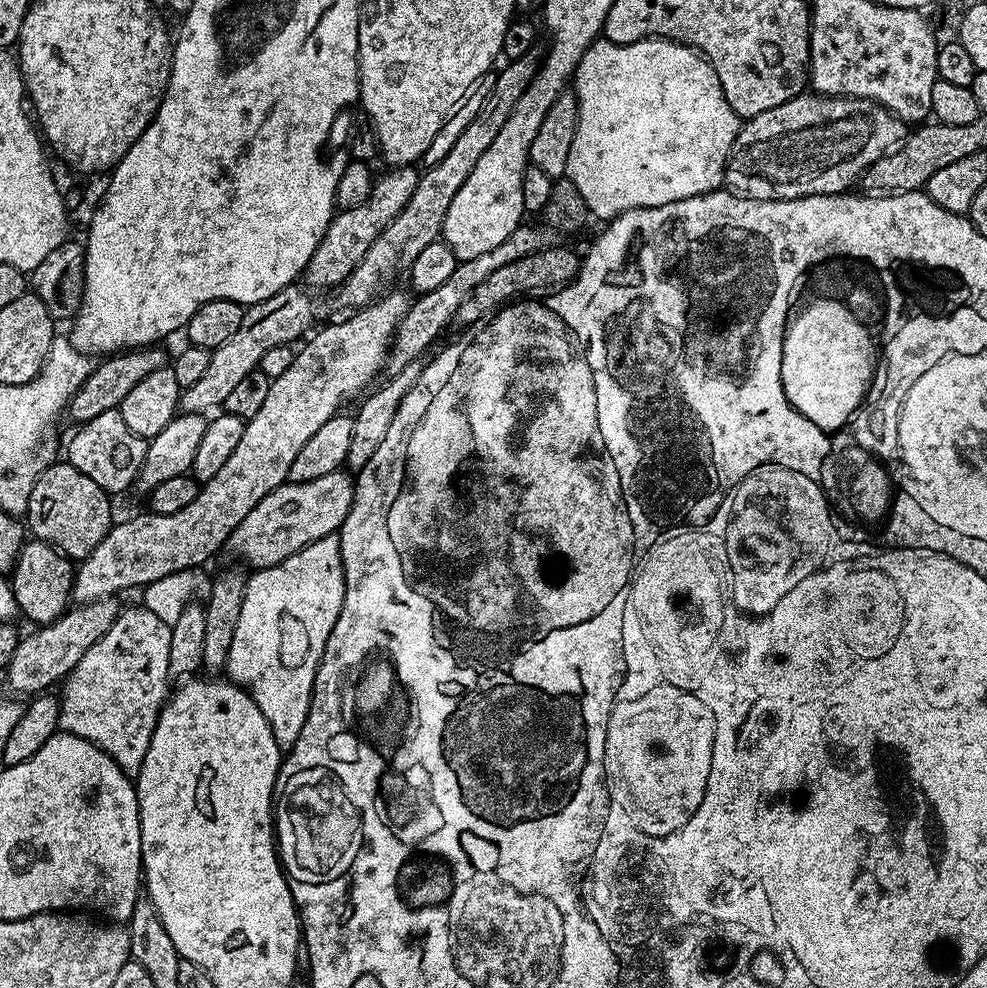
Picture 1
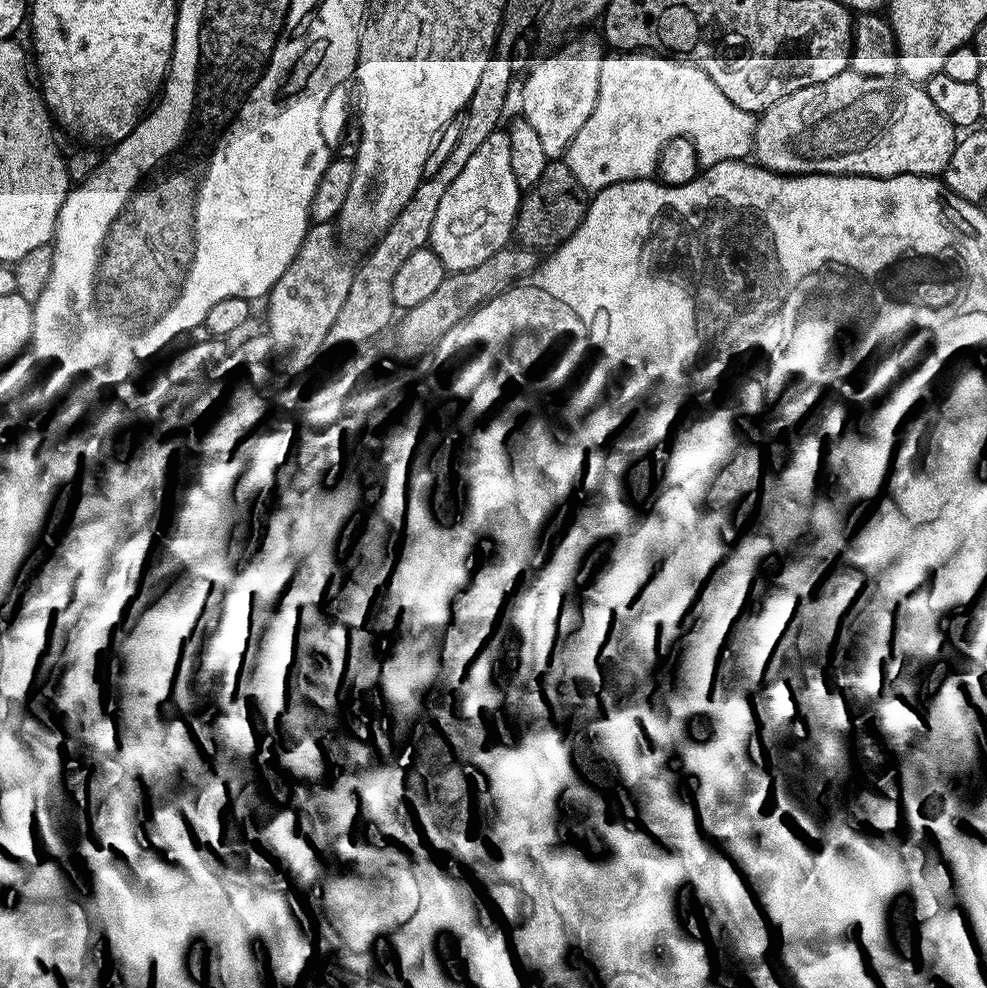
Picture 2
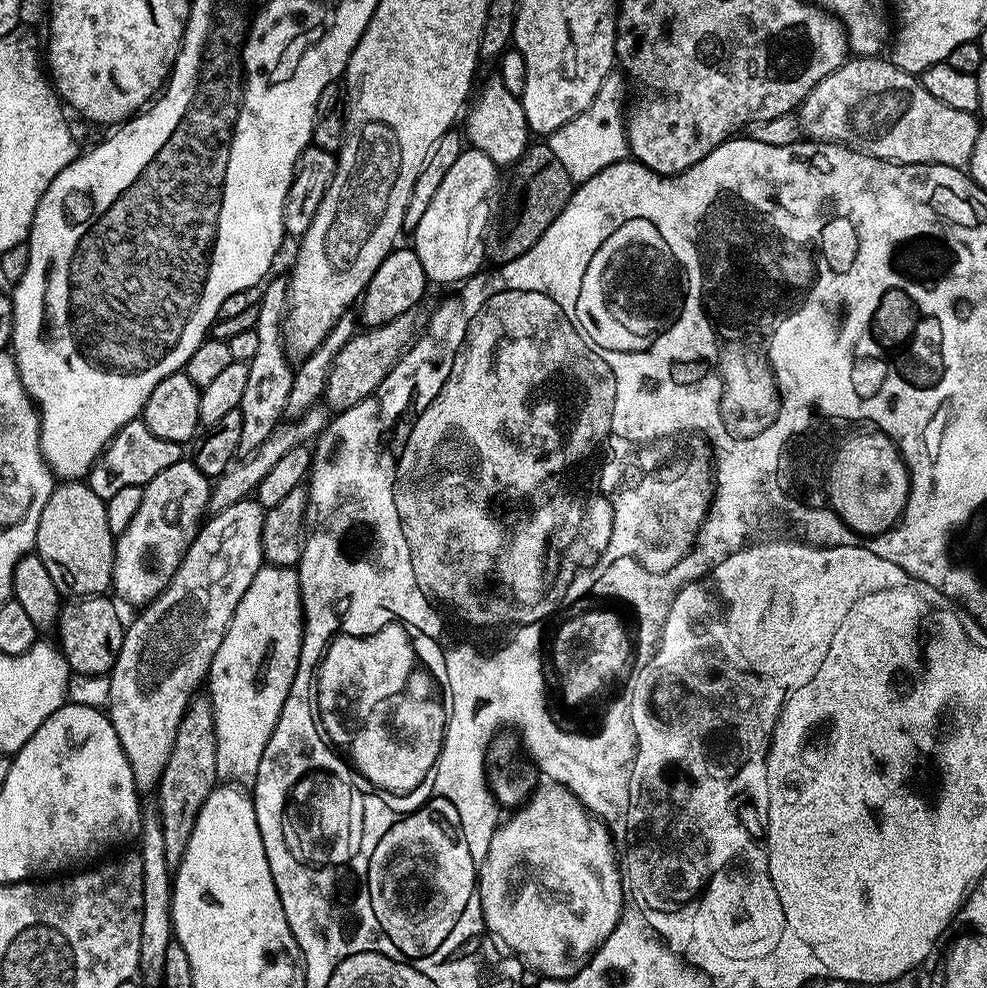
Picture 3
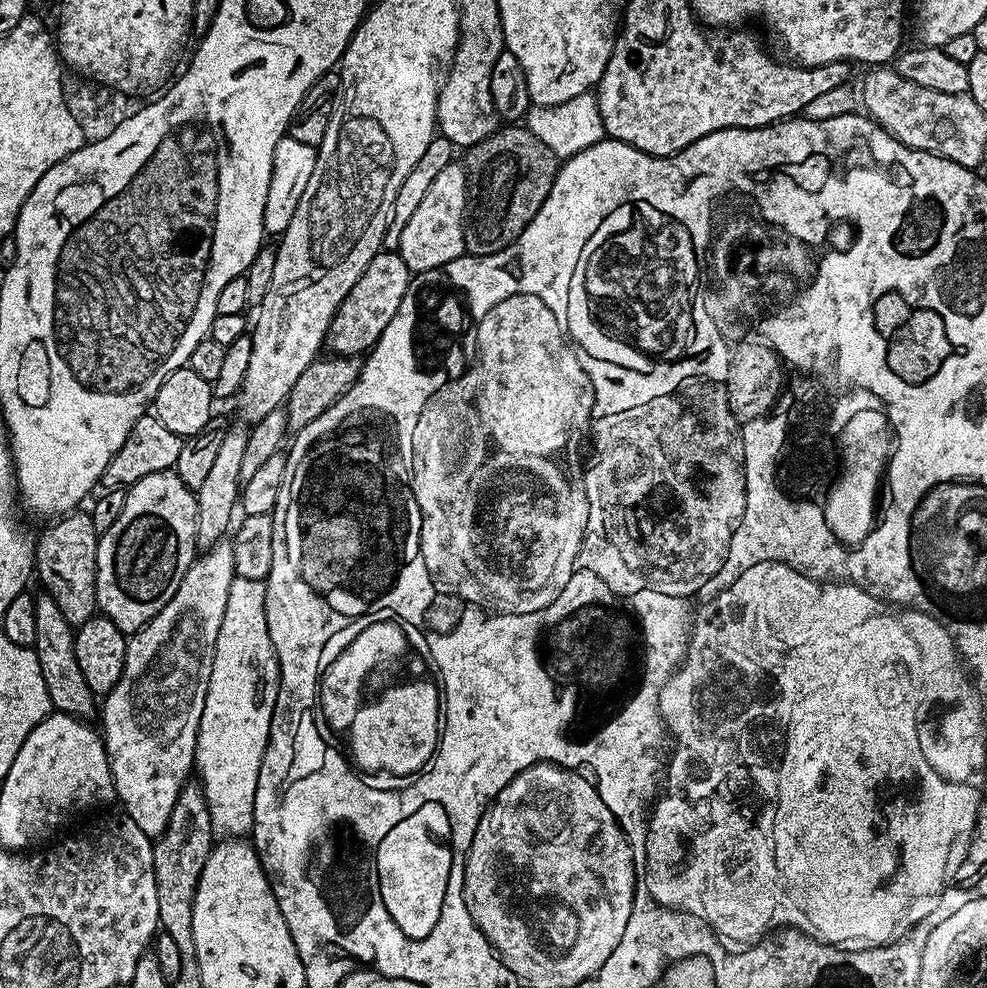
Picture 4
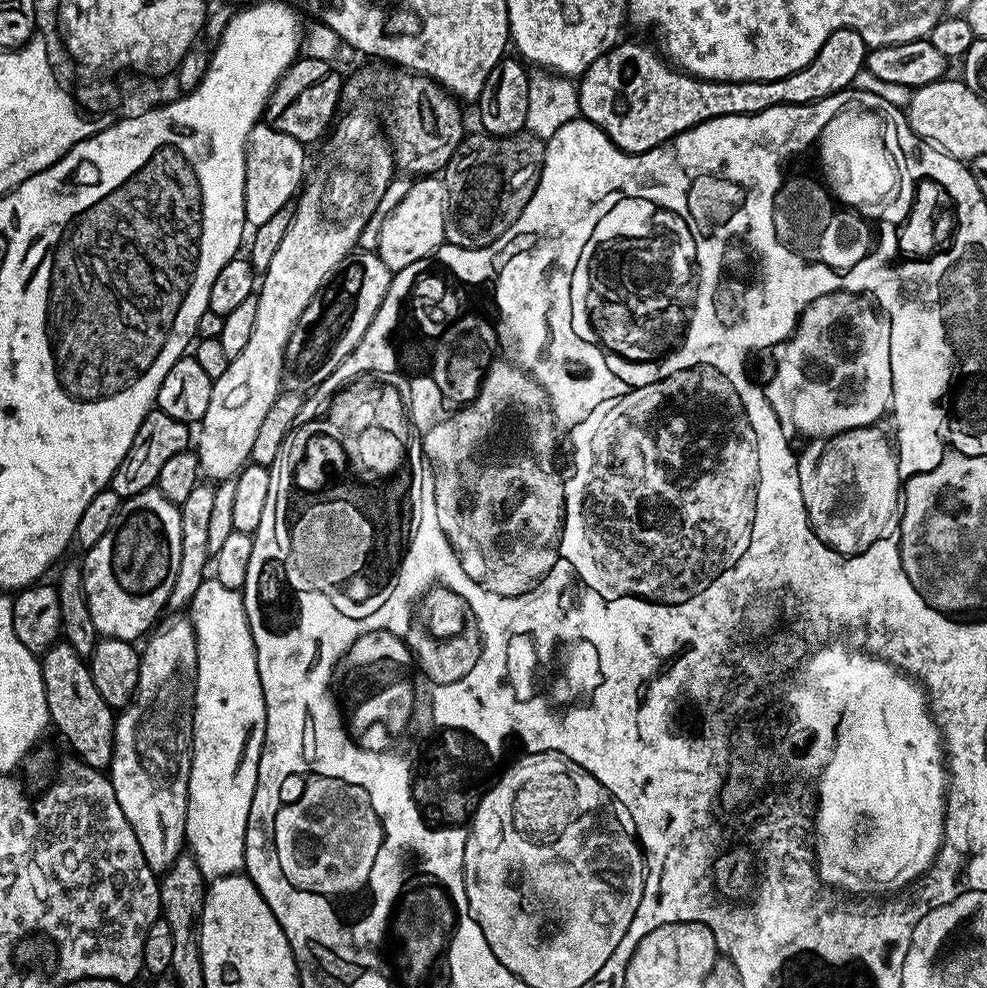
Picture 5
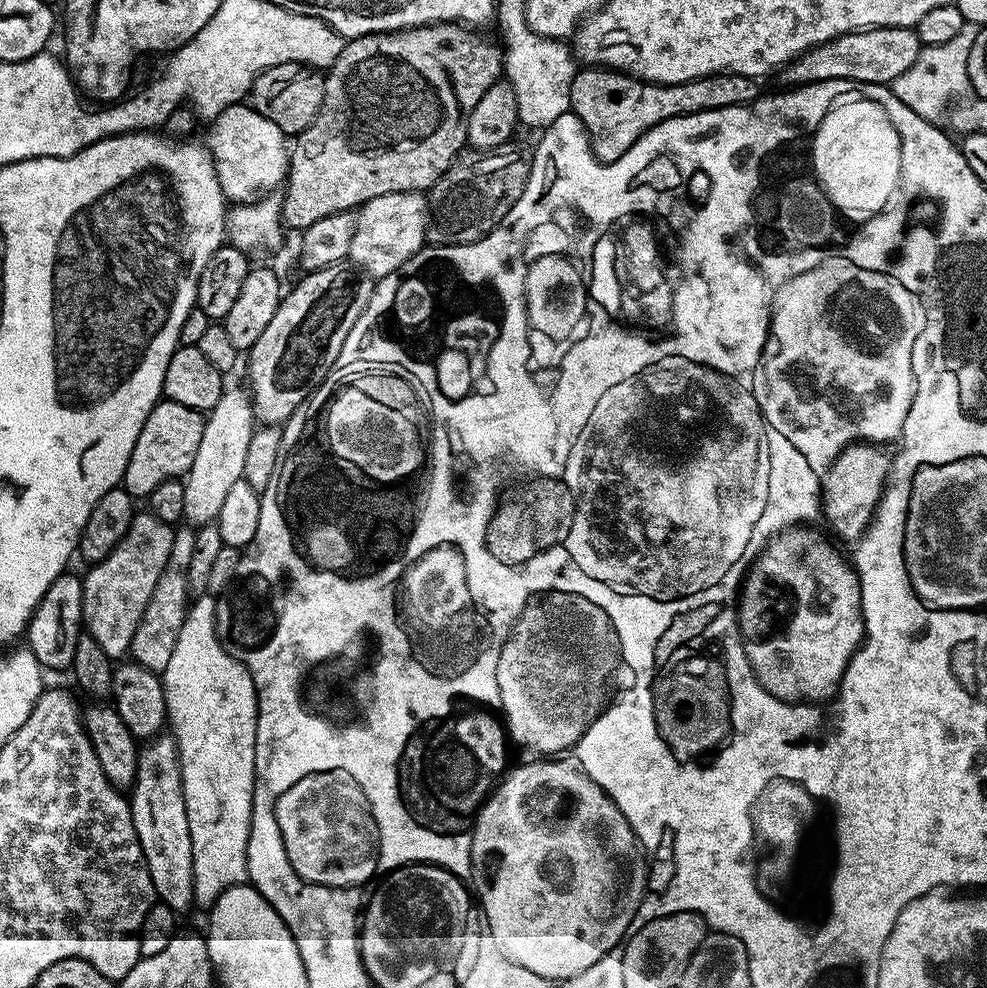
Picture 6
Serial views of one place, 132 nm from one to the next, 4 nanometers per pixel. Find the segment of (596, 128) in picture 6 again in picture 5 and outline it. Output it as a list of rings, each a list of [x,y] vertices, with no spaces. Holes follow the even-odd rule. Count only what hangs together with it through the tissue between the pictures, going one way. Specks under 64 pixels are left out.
[[[853,28],[834,30],[822,46],[820,53],[802,70],[790,74],[781,80],[697,80],[687,72],[673,66],[663,55],[656,56],[652,48],[644,44],[617,43],[596,59],[583,76],[579,77],[580,116],[594,122],[624,152],[648,152],[660,144],[672,140],[678,134],[690,130],[695,124],[701,124],[723,116],[749,116],[762,110],[770,110],[779,104],[813,104],[844,88],[851,88],[855,75],[866,68],[870,51],[862,34]]]

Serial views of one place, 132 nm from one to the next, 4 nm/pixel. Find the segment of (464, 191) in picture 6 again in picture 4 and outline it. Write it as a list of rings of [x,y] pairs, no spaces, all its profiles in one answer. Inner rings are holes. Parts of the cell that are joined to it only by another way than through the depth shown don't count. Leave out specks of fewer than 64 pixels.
[[[500,126],[489,134],[484,141],[467,149],[463,153],[462,163],[468,179],[468,211],[464,225],[464,247],[467,255],[489,256],[498,254],[506,246],[510,246],[526,230],[528,223],[542,210],[542,202],[550,194],[550,186],[554,186],[554,178],[558,171],[558,158],[550,146],[542,143],[542,138],[534,138],[534,134],[524,126]]]

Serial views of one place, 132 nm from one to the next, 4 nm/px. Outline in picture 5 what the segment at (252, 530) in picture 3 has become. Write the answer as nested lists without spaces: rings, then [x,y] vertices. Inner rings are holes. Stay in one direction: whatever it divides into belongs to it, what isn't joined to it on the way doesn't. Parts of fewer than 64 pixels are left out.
[[[172,619],[176,620],[161,623],[147,637],[148,645],[140,652],[136,692],[116,716],[110,769],[118,806],[122,806],[122,814],[126,814],[138,846],[142,846],[148,867],[157,874],[167,872],[186,848],[184,831],[192,765],[196,632],[191,619]]]

